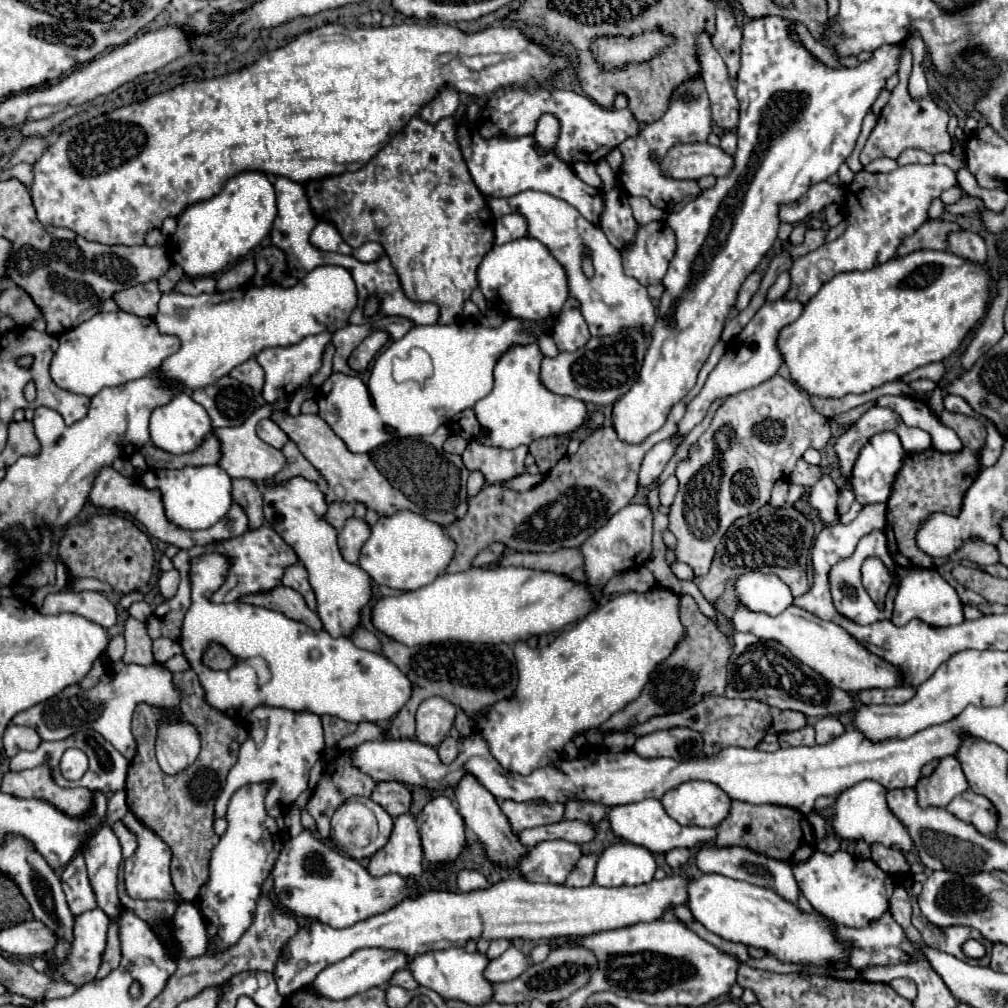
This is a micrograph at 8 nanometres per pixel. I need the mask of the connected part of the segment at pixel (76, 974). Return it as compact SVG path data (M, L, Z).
M94 908L94 910L88 910L88 912L82 912L82 914L74 916L74 942L72 942L70 954L60 964L58 962L56 964L48 962L46 970L50 972L52 980L56 980L56 982L68 982L68 984L74 984L76 988L92 982L94 976L96 976L96 972L98 972L100 958L102 958L102 952L104 952L104 946L106 946L108 924L110 924L110 918L100 908Z

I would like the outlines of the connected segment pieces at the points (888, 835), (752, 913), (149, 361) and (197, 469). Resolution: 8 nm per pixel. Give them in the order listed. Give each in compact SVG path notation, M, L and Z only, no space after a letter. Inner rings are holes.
M862 780L862 782L854 784L852 788L844 790L834 804L832 818L826 818L822 812L816 812L816 810L808 812L806 816L812 826L816 842L824 840L828 836L828 832L832 832L842 840L854 840L854 842L864 840L866 844L880 842L880 844L892 846L900 852L912 850L912 840L910 840L908 832L904 832L904 826L896 820L896 816L886 806L886 788L872 780Z
M702 874L698 878L694 878L688 886L688 908L694 914L694 918L708 928L710 932L718 934L724 940L730 942L740 942L744 946L754 946L764 950L768 956L784 962L784 964L804 964L804 966L832 966L832 964L842 964L850 960L850 952L852 952L852 942L850 940L842 940L836 930L834 930L834 922L828 920L826 916L818 914L818 912L802 912L796 904L780 898L774 890L770 888L762 888L762 886L754 886L748 882L740 882L740 880L732 880L726 876L716 876L716 874Z
M98 312L80 326L60 334L58 342L60 346L50 364L52 380L64 390L88 398L96 396L104 386L120 386L152 374L180 348L180 340L162 334L152 318L140 318L126 312Z
M216 464L186 466L180 470L160 468L156 472L154 468L150 468L140 476L138 482L146 488L158 488L162 492L164 510L166 510L168 520L172 520L176 526L186 528L186 530L210 528L220 518L224 518L232 506L232 478Z

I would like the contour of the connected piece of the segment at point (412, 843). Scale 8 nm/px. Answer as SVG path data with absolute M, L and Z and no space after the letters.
M412 814L398 816L388 844L368 862L370 876L400 874L402 878L418 880L422 874L422 846Z

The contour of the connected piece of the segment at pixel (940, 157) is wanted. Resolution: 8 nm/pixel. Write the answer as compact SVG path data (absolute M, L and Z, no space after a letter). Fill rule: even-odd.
M940 152L934 156L934 162L936 164L944 164L948 168L952 168L954 172L958 172L960 168L966 166L966 160L964 160L964 154L952 154L952 152Z

